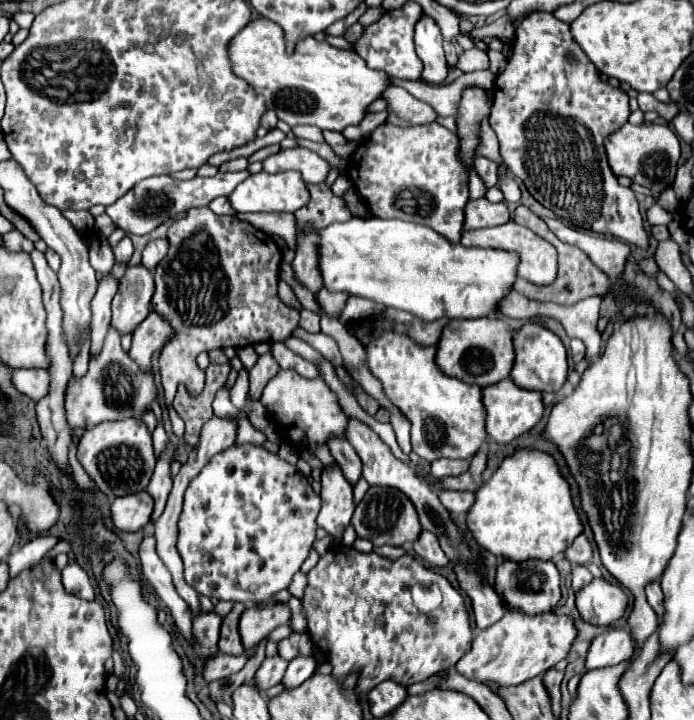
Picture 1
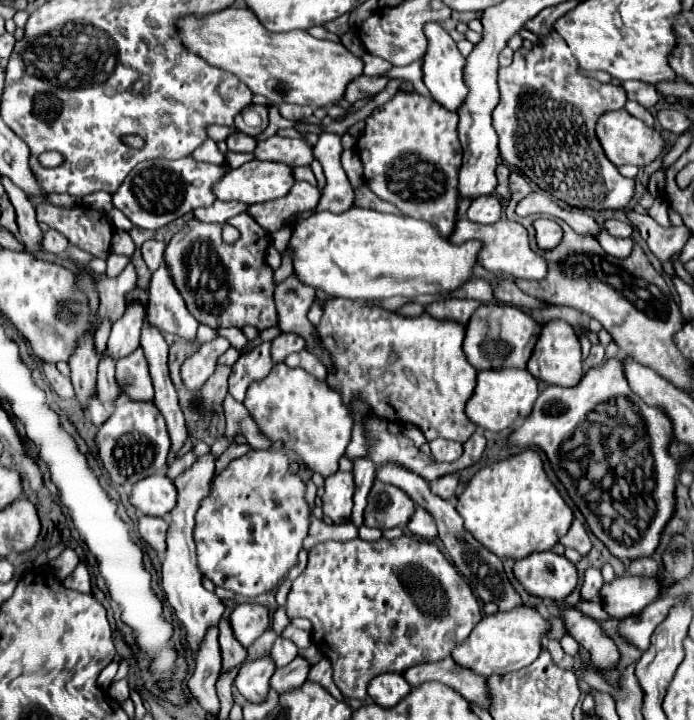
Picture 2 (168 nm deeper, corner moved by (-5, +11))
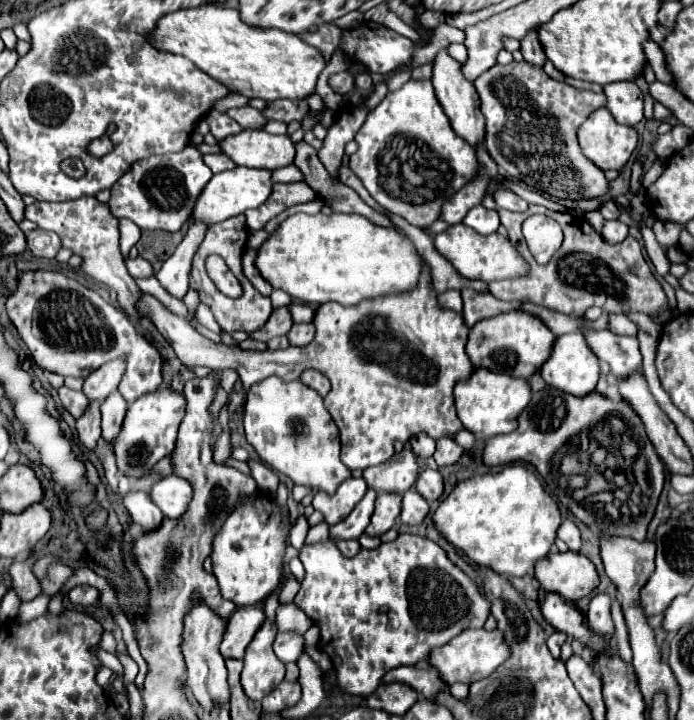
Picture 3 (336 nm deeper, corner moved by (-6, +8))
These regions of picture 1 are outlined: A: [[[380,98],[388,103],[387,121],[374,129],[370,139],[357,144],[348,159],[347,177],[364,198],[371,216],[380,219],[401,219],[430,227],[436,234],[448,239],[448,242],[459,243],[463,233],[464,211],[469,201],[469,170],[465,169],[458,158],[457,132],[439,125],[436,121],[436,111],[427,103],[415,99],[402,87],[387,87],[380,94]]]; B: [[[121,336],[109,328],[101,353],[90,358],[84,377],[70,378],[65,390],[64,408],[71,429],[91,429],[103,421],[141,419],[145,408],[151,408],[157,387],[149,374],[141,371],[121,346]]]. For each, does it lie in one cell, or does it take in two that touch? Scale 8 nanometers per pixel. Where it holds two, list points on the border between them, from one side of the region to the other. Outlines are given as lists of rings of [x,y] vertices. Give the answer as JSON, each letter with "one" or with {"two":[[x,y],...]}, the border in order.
{"A":{"two":[[387,120],[400,126],[435,121]]},"B":"one"}

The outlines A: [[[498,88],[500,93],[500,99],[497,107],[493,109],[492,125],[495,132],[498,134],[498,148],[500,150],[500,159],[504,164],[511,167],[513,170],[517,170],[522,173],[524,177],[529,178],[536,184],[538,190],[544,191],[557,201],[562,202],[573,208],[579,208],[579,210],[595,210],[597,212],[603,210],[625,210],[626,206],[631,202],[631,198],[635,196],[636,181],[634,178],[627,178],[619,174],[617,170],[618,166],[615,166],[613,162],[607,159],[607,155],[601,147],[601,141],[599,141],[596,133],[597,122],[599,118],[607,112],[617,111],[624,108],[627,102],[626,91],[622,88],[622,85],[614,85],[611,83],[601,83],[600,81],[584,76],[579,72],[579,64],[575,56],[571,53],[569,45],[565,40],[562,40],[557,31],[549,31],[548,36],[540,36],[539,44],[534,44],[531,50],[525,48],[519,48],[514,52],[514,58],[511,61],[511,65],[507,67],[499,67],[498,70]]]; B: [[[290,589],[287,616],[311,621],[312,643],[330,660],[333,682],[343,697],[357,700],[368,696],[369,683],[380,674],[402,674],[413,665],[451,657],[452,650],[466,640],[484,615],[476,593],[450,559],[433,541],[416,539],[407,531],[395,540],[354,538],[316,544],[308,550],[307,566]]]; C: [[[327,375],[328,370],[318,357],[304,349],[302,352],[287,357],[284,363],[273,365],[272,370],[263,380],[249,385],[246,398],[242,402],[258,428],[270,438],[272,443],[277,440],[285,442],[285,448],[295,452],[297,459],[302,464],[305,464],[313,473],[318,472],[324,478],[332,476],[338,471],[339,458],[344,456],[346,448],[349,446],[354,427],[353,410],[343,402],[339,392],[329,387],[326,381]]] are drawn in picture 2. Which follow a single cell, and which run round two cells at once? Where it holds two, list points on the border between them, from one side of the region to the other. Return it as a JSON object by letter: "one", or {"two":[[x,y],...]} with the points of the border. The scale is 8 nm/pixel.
{"A":"one","B":"one","C":{"two":[[284,363],[291,367],[302,367],[318,379],[325,381]]}}

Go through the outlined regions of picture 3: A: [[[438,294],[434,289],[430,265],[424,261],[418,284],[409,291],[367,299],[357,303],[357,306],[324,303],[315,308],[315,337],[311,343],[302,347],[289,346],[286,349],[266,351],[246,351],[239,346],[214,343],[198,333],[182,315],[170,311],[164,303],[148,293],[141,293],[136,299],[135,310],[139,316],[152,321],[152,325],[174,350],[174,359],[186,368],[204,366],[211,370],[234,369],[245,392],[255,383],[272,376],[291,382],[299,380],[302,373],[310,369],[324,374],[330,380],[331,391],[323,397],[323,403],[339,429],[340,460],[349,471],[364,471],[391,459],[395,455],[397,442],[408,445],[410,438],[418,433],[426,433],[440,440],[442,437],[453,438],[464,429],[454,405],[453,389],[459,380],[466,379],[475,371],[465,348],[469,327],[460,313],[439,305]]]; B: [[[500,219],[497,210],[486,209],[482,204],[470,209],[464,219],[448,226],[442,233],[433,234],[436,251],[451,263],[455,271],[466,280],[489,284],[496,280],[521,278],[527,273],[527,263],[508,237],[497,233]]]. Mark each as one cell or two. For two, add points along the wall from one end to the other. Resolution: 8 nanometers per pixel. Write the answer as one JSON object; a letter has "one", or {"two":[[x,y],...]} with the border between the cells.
{"A":"one","B":{"two":[[460,222],[484,235],[491,232],[496,233]]}}

